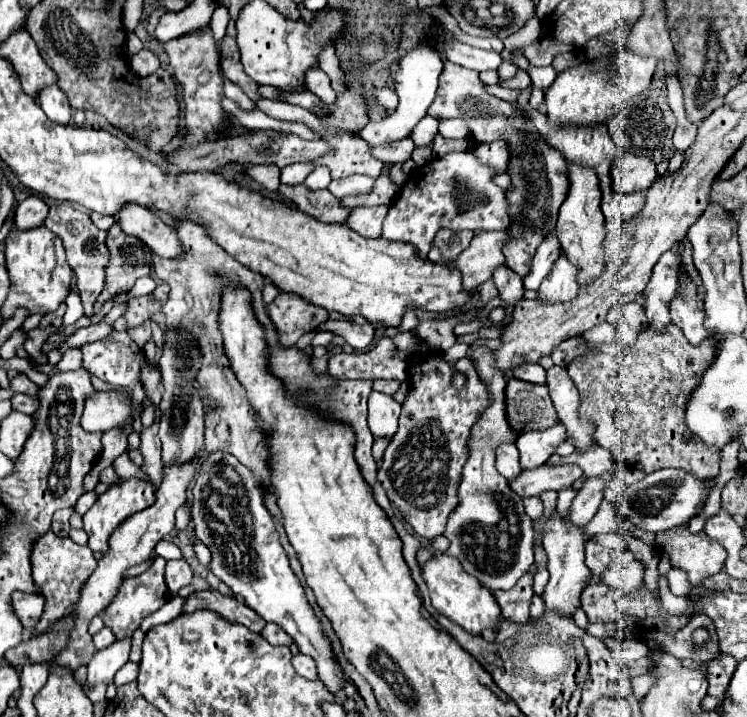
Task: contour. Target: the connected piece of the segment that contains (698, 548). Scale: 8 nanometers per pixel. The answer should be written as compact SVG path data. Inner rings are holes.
M678 525L670 531L662 531L662 533L656 533L656 543L654 543L656 551L660 557L668 555L670 557L670 563L672 567L676 569L682 569L688 573L688 581L690 585L700 585L704 579L708 579L710 575L714 573L720 573L724 569L724 559L726 559L726 551L722 549L720 543L716 543L714 539L706 537L704 531L700 533L692 533L686 525Z

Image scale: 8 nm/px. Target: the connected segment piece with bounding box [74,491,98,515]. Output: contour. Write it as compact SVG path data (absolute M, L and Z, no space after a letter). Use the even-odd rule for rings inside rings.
M94 491L84 493L74 506L74 510L81 515L84 515L90 507L97 501L98 495Z

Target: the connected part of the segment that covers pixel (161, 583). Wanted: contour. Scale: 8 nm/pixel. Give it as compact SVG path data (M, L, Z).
M154 557L154 559L152 559L152 565L150 565L142 575L136 575L136 577L124 581L124 585L120 587L116 599L114 599L114 601L110 603L110 607L102 613L104 625L106 625L108 629L112 629L112 633L116 635L116 639L132 637L132 633L140 627L140 623L142 623L148 615L152 615L154 611L158 611L158 609L170 599L170 593L168 593L166 581L164 581L164 569L166 569L166 559Z

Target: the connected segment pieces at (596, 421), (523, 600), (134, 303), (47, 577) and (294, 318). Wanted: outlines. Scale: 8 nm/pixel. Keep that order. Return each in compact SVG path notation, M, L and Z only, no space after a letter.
M670 323L662 331L646 327L636 339L636 349L624 347L620 343L602 343L594 345L594 349L586 353L586 357L572 361L566 369L580 393L578 415L580 419L586 419L594 425L594 441L602 447L612 449L616 459L624 465L630 465L644 473L652 473L662 467L680 467L692 471L700 479L716 477L720 451L716 447L706 447L700 441L692 441L692 435L684 423L684 407L690 389L698 385L702 369L706 369L712 363L714 349L716 343L710 337L704 343L692 347L686 341L684 333L678 327L674 327L674 323Z
M526 573L512 589L508 591L498 591L494 593L502 615L506 619L512 619L516 623L526 623L528 615L530 615L530 601L532 601L532 583L534 583L534 575Z
M160 283L150 295L132 297L128 301L128 307L126 307L126 313L124 313L126 327L134 329L134 327L142 325L144 321L152 319L152 315L158 313L162 309L162 305L166 303L166 297L168 297L168 285L166 283Z
M46 531L42 537L38 537L34 541L30 561L32 561L34 585L46 599L46 609L44 609L36 629L32 631L32 637L38 637L38 635L46 633L46 629L50 629L50 625L58 623L76 605L80 587L86 581L86 577L96 569L98 561L94 559L94 553L90 547L82 547L82 545L74 543L72 539L62 539L58 535L54 535L52 531Z
M280 293L270 305L268 313L274 325L280 331L280 343L284 347L294 345L304 333L318 327L328 319L328 311L310 305L310 301L294 295L294 293Z

